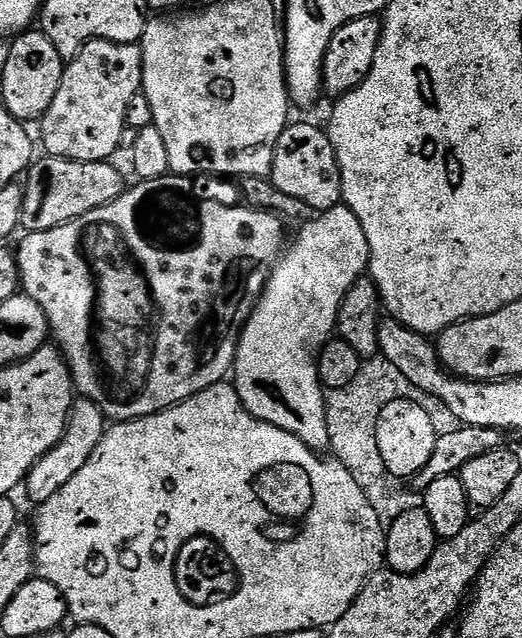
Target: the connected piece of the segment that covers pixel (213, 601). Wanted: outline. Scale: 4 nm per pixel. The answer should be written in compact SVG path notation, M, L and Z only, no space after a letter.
M190 533L178 549L174 549L174 561L170 561L170 577L174 577L174 589L178 589L178 602L181 609L218 609L218 605L226 605L226 601L234 601L242 589L246 589L246 573L242 573L242 565L234 561L234 553L226 549L226 544L214 533Z

